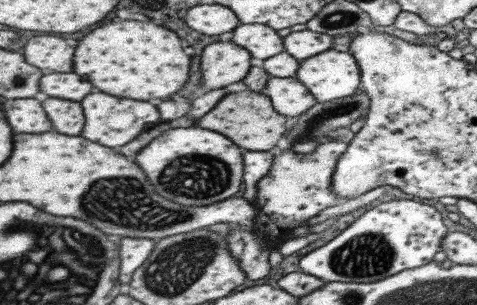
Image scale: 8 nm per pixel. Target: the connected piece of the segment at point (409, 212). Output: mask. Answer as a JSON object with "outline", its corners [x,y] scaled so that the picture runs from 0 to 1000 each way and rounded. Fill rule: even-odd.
{"outline":[[[824,652],[767,692],[696,790],[627,852],[629,885],[686,925],[792,925],[847,885],[895,872],[927,820],[935,748],[927,702],[885,662]]]}

